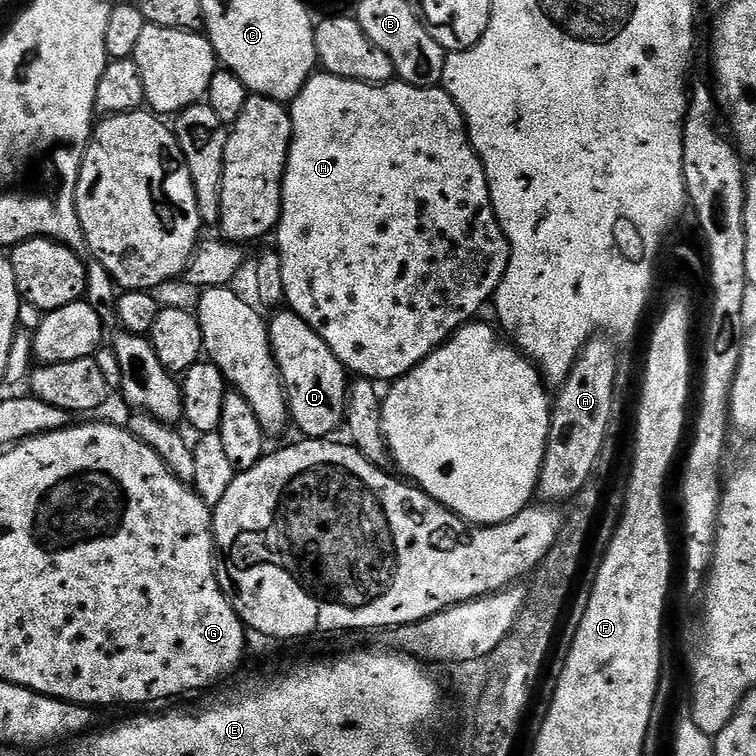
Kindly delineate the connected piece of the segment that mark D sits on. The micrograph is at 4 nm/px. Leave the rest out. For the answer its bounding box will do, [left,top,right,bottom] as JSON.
[268,310,349,440]

